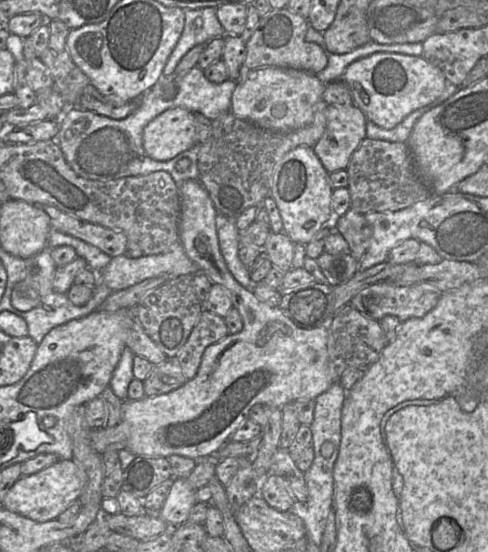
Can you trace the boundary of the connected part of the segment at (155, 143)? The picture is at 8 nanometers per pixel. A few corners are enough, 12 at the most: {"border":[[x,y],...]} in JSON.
{"border":[[168,109],[143,129],[143,149],[169,161],[197,144],[194,114]]}

